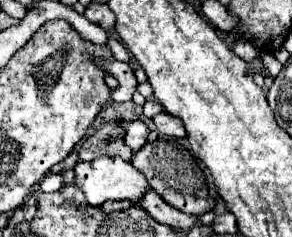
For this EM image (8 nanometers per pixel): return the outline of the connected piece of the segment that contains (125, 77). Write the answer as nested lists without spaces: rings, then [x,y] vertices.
[[[96,58],[94,62],[100,66],[100,70],[104,70],[106,74],[110,74],[118,80],[118,88],[114,90],[114,100],[116,102],[128,102],[132,98],[136,86],[138,86],[132,68],[124,62],[114,60],[114,58]]]

